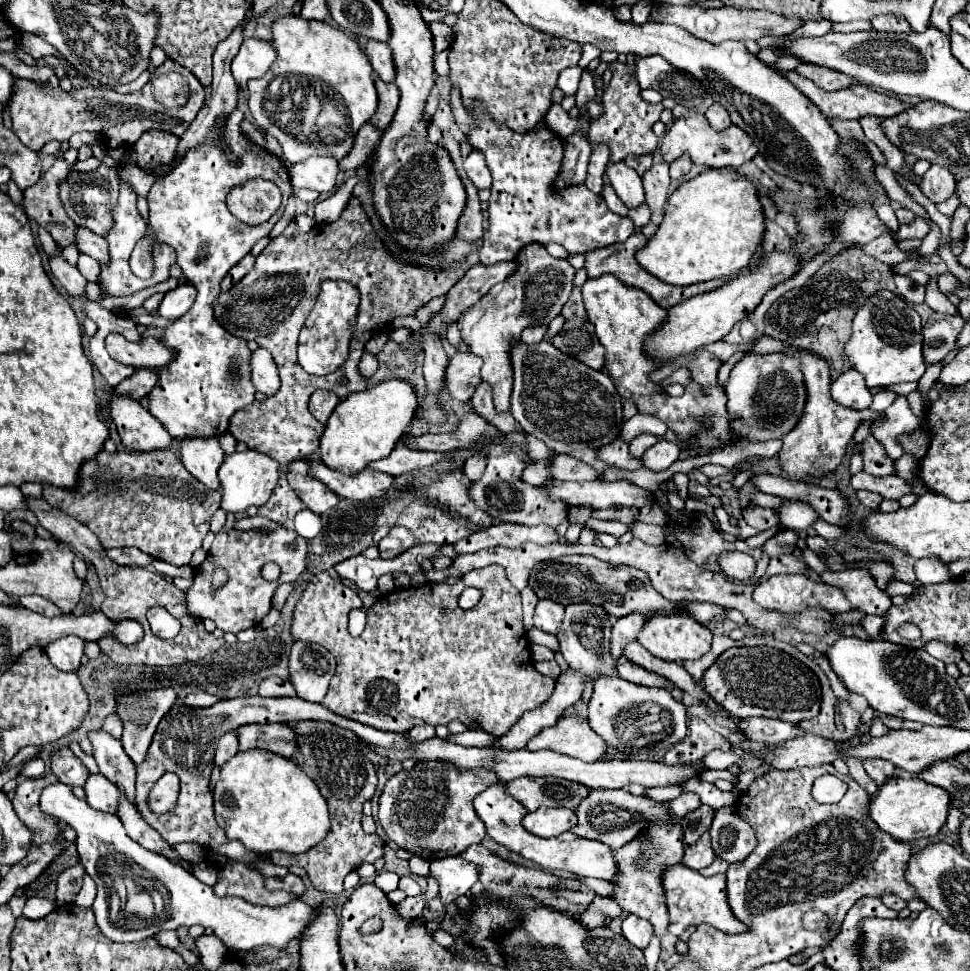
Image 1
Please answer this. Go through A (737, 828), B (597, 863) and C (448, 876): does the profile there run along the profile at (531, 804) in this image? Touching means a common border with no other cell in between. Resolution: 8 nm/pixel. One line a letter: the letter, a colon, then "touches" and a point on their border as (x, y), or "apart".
A: apart
B: touches (514, 797)
C: apart

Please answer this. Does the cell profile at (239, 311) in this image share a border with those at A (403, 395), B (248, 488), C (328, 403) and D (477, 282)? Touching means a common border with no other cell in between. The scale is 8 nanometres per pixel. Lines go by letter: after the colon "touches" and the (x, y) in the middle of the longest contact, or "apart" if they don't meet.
A: touches (354, 393)
B: touches (268, 456)
C: touches (309, 400)
D: touches (462, 277)

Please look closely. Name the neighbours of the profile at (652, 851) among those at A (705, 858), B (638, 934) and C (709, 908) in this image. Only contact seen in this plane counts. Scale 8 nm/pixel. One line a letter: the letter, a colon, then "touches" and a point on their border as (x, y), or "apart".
A: touches (683, 854)
B: touches (645, 919)
C: touches (663, 893)

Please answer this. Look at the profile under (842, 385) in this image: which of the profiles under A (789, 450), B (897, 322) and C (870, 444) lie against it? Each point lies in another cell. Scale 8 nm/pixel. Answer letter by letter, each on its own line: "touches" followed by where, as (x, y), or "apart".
A: touches (842, 405)
B: touches (863, 378)
C: apart

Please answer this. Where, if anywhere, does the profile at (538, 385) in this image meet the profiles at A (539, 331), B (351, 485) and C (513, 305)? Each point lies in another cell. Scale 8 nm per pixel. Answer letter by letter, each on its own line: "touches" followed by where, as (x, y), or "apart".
A: touches (530, 344)
B: apart
C: touches (512, 372)

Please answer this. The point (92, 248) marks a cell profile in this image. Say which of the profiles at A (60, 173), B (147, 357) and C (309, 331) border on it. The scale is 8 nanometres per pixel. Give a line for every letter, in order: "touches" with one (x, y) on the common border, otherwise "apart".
A: touches (74, 235)
B: apart
C: apart

